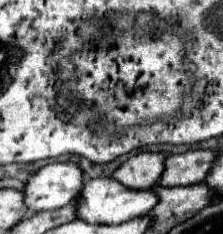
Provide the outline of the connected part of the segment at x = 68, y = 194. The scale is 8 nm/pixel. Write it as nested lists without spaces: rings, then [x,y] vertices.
[[[53,162],[33,172],[23,188],[25,206],[31,212],[55,210],[79,198],[83,188],[83,174],[75,164]]]

